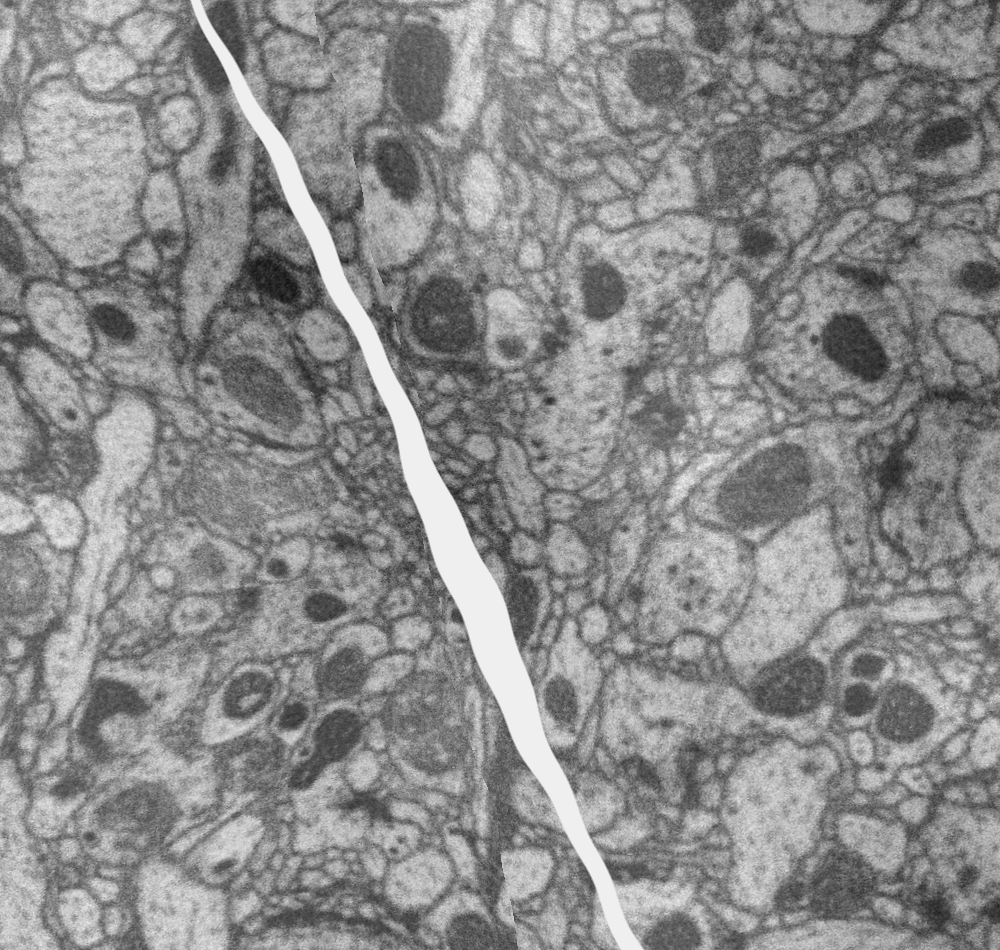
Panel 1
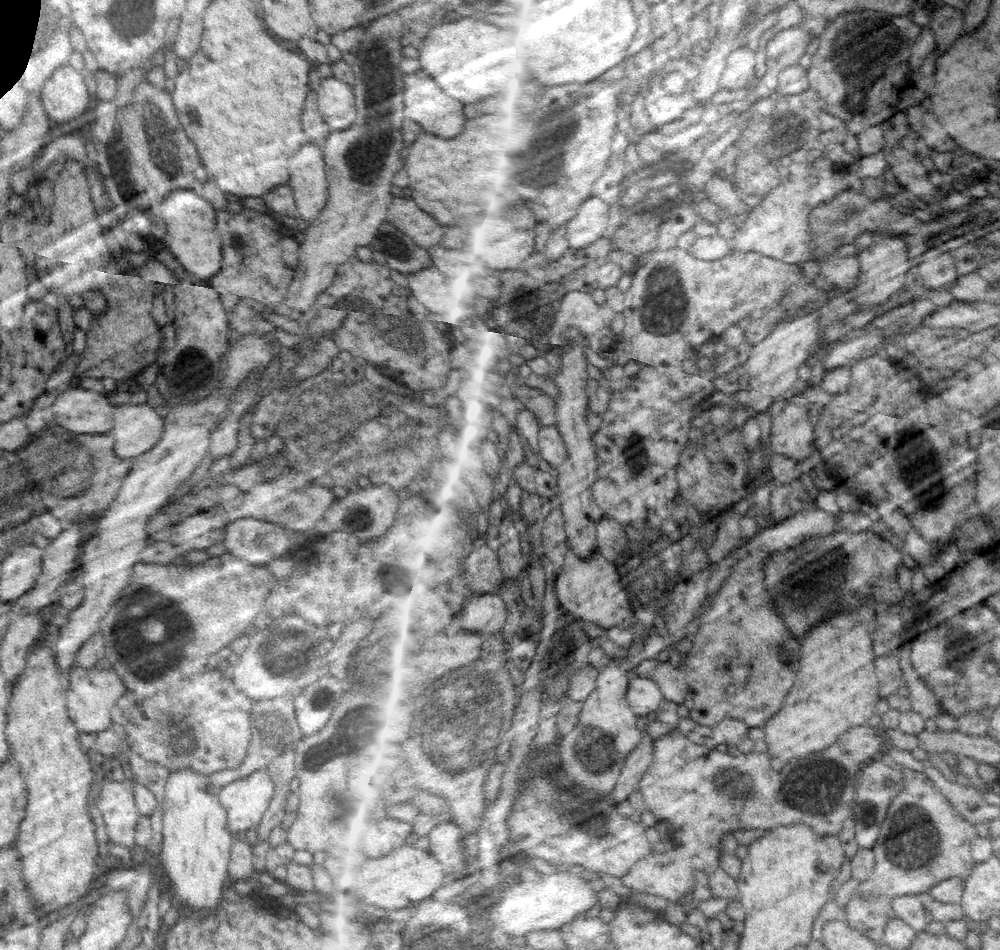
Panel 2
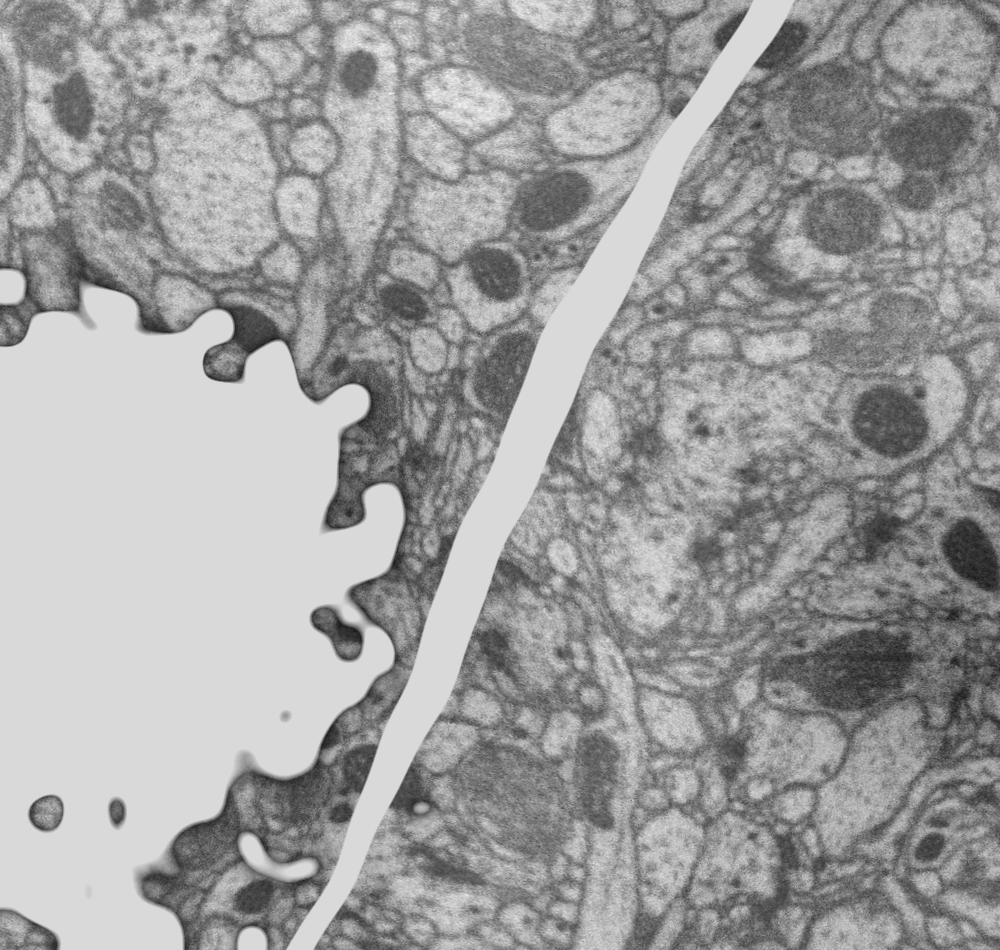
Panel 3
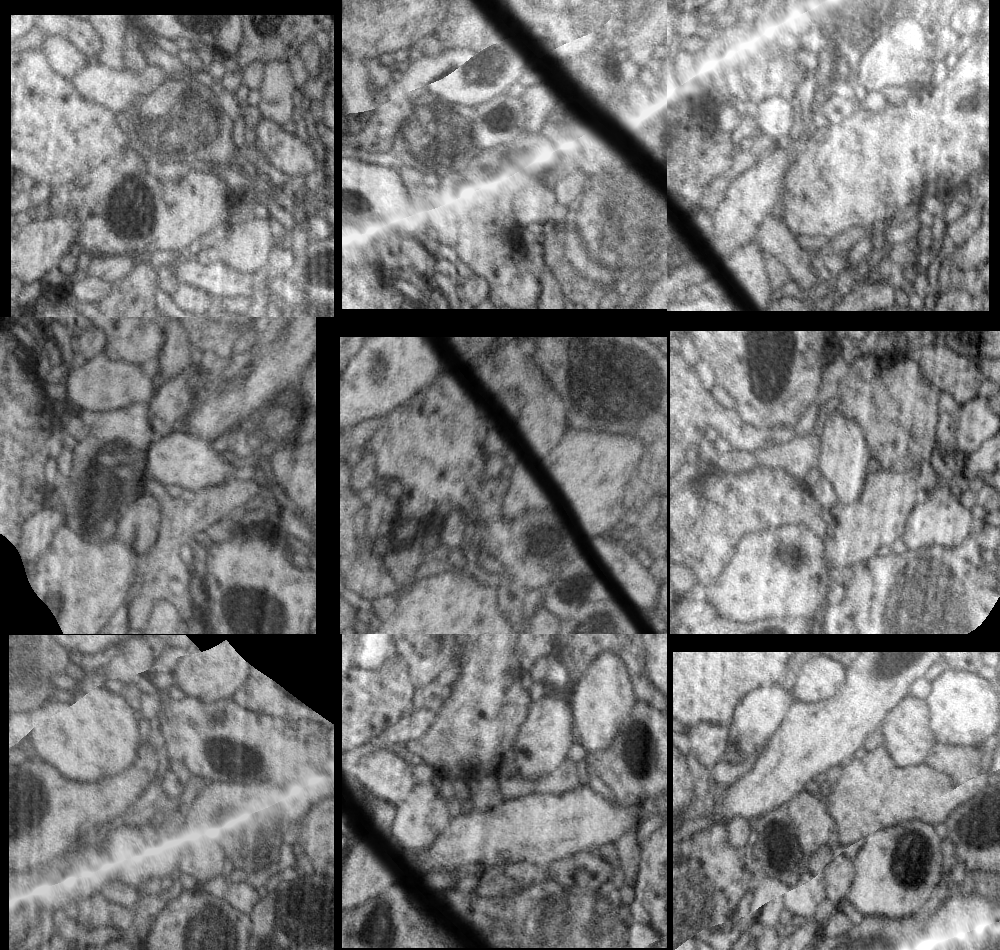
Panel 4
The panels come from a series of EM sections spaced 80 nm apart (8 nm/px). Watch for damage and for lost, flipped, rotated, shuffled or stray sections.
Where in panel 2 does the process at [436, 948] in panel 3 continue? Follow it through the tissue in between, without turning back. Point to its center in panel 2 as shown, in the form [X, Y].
[406, 878]

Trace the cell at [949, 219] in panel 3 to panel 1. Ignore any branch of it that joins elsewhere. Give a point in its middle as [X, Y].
[782, 82]

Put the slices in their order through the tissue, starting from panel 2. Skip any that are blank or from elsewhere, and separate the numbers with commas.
2, 1, 4, 3

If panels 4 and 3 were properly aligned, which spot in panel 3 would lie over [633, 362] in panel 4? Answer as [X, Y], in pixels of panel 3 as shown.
[866, 642]

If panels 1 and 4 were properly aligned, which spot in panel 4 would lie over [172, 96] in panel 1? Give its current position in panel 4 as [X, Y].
[833, 662]

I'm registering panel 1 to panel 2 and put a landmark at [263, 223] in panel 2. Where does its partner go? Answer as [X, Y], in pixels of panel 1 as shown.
[127, 289]

